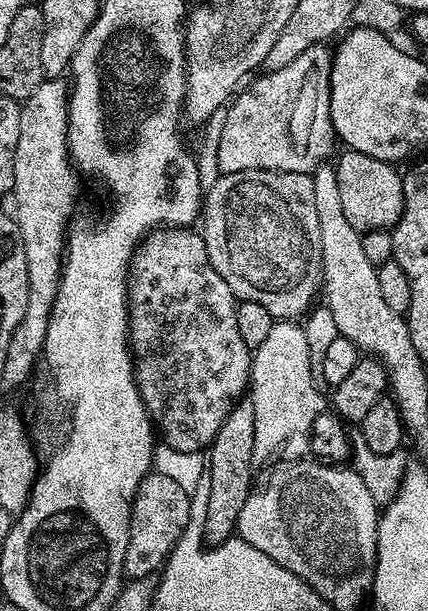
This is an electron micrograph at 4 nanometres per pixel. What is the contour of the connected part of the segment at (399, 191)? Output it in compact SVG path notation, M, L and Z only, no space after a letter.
M350 150L344 153L340 160L334 161L334 165L341 206L349 226L360 234L382 228L394 229L403 213L403 178L400 169L395 169L398 167L394 163L373 158L369 154Z

